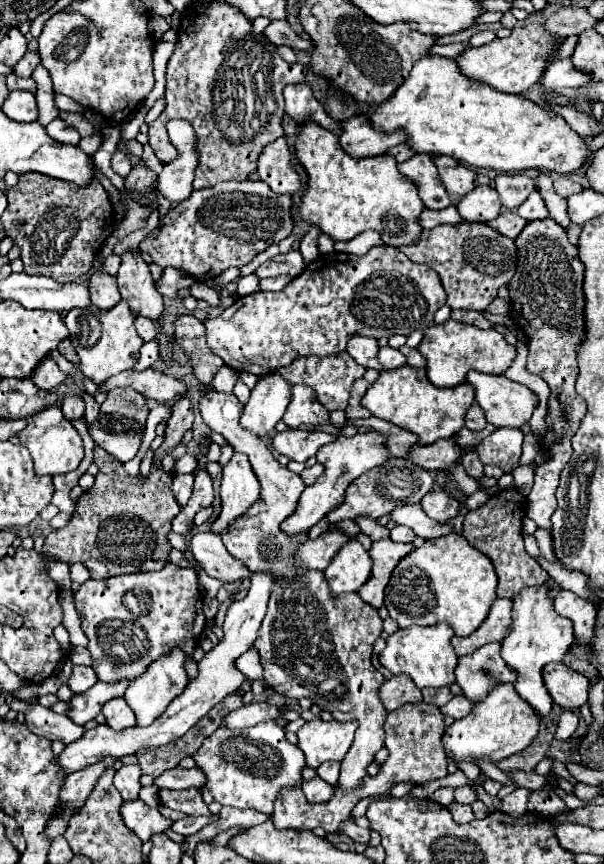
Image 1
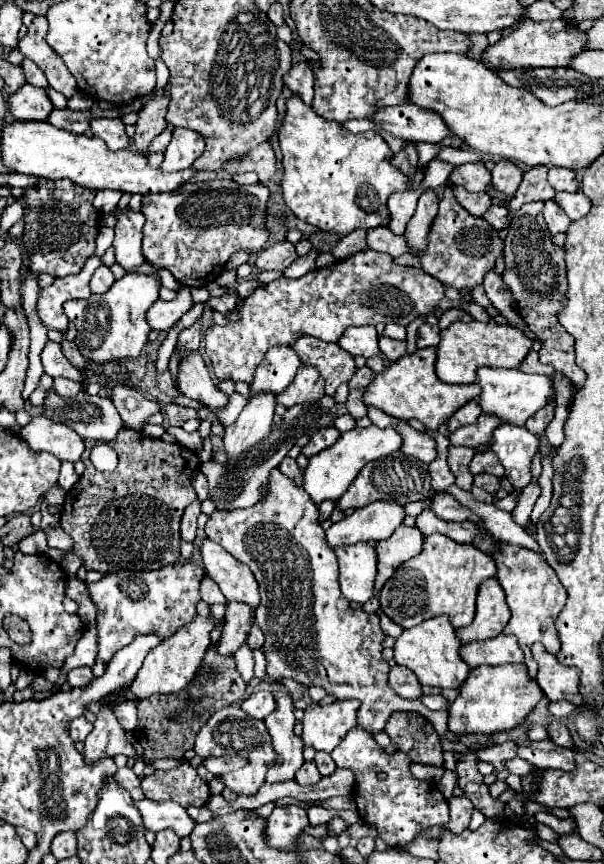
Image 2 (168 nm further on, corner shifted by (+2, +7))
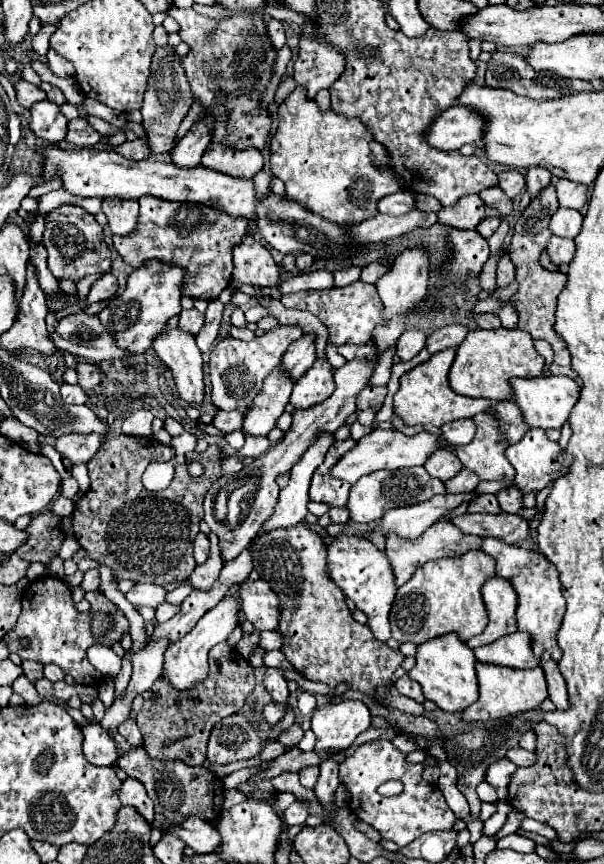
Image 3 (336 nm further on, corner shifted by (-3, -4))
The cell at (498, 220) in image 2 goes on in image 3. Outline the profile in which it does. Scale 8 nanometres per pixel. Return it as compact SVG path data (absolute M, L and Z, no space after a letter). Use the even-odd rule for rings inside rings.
M485 217L475 229L479 231L479 235L481 237L485 237L485 239L489 239L493 233L495 233L495 229L499 227L499 219L491 219L491 217Z

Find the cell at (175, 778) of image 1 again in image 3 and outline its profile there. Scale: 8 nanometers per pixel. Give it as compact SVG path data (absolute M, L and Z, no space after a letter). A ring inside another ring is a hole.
M293 747L289 753L279 755L277 761L273 761L273 769L265 769L265 773L257 773L259 779L273 779L283 771L301 771L307 765L321 765L325 759L335 755L333 751L301 751L299 747Z

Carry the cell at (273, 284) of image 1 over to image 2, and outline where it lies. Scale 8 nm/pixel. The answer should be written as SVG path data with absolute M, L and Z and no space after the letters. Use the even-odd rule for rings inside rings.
M312 248L310 254L306 254L304 258L298 258L294 260L286 270L284 270L284 276L286 278L298 278L298 276L304 276L306 272L314 270L314 260L316 260L316 254L318 254L318 248Z

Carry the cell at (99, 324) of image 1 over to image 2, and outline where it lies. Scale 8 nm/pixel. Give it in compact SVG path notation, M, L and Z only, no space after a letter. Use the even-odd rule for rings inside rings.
M124 274L106 294L90 296L88 300L68 300L64 302L64 312L76 326L74 344L84 354L86 360L96 364L106 364L124 358L138 358L146 340L150 326L146 324L146 310L156 302L160 282L156 276L146 274Z

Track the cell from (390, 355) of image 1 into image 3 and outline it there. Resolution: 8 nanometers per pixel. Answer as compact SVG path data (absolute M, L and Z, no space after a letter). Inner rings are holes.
M407 329L397 343L397 355L401 357L401 361L409 361L413 359L421 349L425 347L425 333L417 331L417 329Z

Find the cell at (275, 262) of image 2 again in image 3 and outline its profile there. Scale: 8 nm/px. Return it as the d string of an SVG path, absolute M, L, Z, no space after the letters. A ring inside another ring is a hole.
M243 235L233 247L232 256L233 279L259 287L271 287L279 281L279 267L269 249L265 249L253 235Z

